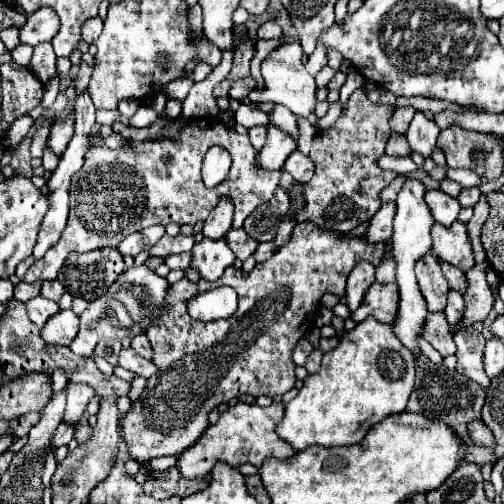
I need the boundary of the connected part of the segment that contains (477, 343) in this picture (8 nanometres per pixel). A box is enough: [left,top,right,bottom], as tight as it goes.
[456,327,490,391]

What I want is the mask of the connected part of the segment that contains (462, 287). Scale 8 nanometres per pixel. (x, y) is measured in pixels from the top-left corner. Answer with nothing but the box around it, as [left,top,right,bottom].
[440,261,466,291]

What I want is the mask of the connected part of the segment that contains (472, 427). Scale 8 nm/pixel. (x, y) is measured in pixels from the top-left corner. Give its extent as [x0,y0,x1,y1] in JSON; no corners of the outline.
[468,419,496,449]

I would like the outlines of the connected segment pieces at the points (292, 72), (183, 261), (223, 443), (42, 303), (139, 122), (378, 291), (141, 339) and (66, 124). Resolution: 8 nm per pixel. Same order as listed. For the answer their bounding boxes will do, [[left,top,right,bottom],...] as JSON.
[[250,41,316,119],[164,253,192,271],[176,403,296,479],[26,295,60,327],[128,107,158,129],[352,281,398,323],[132,335,152,359],[48,115,74,157]]

